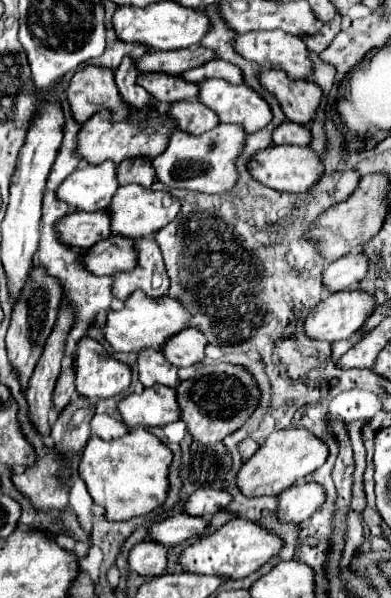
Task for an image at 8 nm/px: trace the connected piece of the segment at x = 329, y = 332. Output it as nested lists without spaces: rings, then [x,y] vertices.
[[[349,289],[349,291],[335,291],[325,295],[307,315],[305,321],[305,329],[307,329],[307,337],[313,339],[323,339],[323,341],[339,341],[339,339],[347,339],[351,333],[355,333],[373,313],[375,309],[375,297],[371,297],[371,293],[361,291],[361,289]]]

